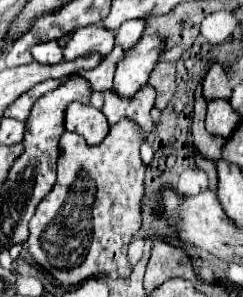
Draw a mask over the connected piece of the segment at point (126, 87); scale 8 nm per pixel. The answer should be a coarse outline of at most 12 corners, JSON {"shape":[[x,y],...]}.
{"shape":[[144,34],[118,64],[114,92],[134,96],[164,50],[160,34]]}

